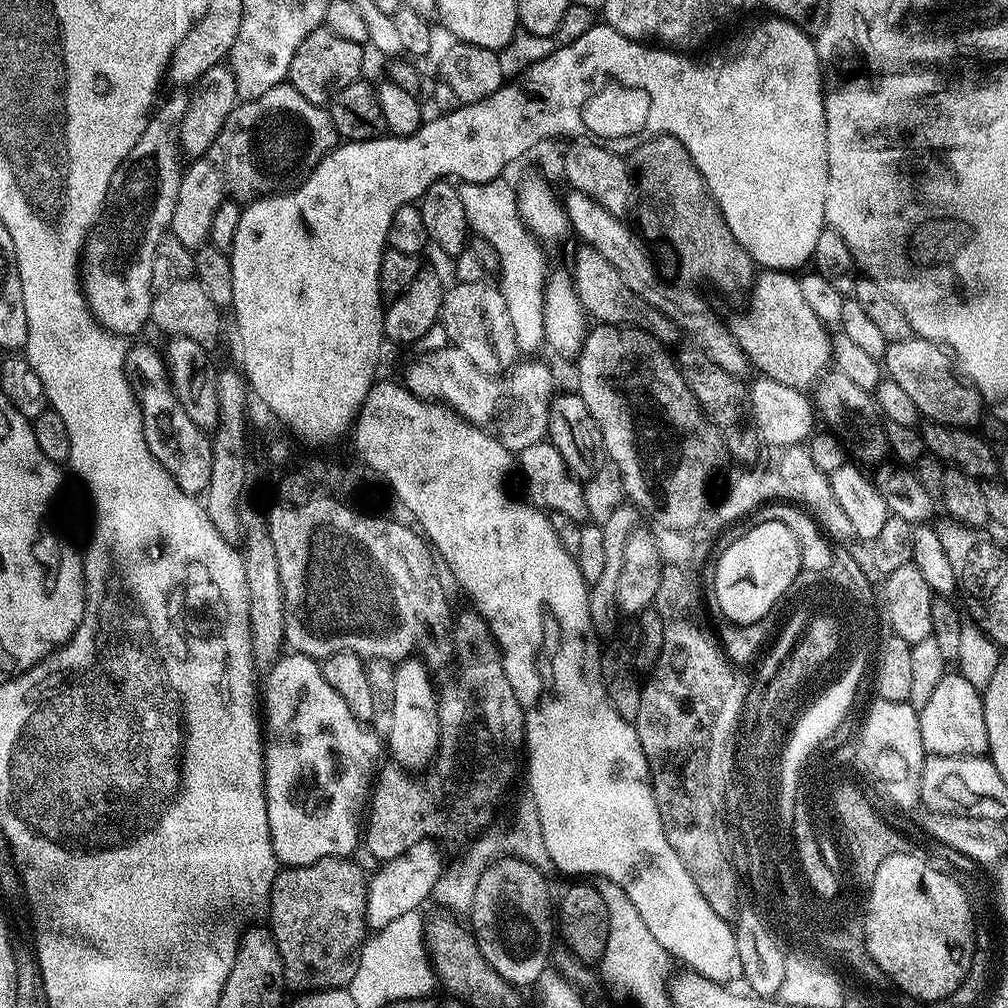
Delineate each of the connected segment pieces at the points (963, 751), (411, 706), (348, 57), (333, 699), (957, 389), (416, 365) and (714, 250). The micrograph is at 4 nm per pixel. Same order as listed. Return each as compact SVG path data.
M949 671L938 682L930 702L919 709L922 746L929 756L982 756L988 750L986 714L981 689L970 686L959 671Z
M420 658L401 660L395 665L394 674L394 719L390 734L386 738L386 748L392 751L391 758L405 770L427 769L436 758L440 746L440 700L438 692L432 689L429 665Z
M318 27L310 33L298 46L294 58L290 58L290 70L287 83L294 86L302 98L310 98L310 102L327 105L336 99L338 93L346 90L353 82L361 79L364 68L365 45L349 42L347 38L338 38L326 27Z
M284 654L279 657L267 669L268 677L262 680L262 739L264 741L264 793L266 794L266 818L270 822L270 838L274 846L274 854L281 865L297 868L298 866L310 866L327 856L353 855L356 844L362 840L362 817L369 807L370 793L373 789L374 777L378 772L376 759L382 752L382 740L375 732L369 730L346 706L342 694L326 682L326 678L320 673L320 664L311 656L299 654Z
M913 336L908 340L889 344L884 352L883 369L889 379L909 395L919 415L937 424L953 428L974 428L986 408L986 402L973 383L960 382L951 372L949 353L932 340Z
M451 346L421 351L419 355L409 362L402 377L404 387L416 396L445 402L464 419L501 440L513 454L519 454L526 446L534 446L534 442L547 437L554 389L552 372L546 365L520 362L507 375L491 376L478 370L462 350Z
M651 136L638 145L631 156L634 188L638 193L634 212L640 223L639 231L649 241L665 240L676 251L682 271L700 280L710 280L726 292L751 289L754 265L750 254L736 241L734 234L730 234L730 226L726 226L726 218L716 199L708 193L706 182L686 146L673 136Z

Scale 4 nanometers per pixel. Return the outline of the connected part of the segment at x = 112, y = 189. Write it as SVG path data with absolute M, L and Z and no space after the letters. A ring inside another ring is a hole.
M176 90L176 93L164 105L161 103L148 117L148 125L146 130L142 130L142 138L134 142L134 150L130 150L130 154L126 154L118 170L114 170L114 178L110 178L110 186L104 199L104 208L101 209L94 226L88 229L88 236L84 239L82 291L88 302L88 308L103 328L125 338L131 338L135 332L142 331L144 323L146 325L149 323L152 314L154 254L158 250L160 240L169 231L174 206L178 202L182 175L180 127L182 118L186 118L188 98L187 91Z

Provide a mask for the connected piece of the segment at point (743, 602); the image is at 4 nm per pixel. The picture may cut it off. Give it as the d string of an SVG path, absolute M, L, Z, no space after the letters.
M780 521L764 522L747 531L738 542L734 542L716 560L719 605L725 620L735 624L752 624L758 622L773 606L774 602L785 593L790 582L800 573L799 542L795 532L789 530Z

